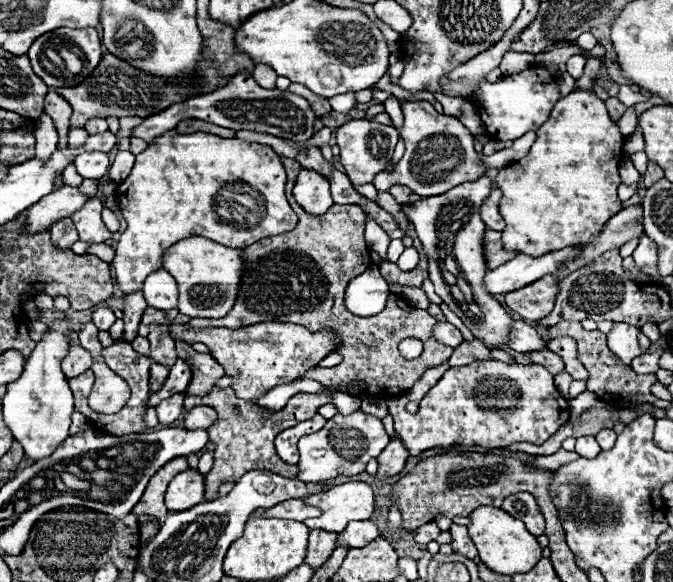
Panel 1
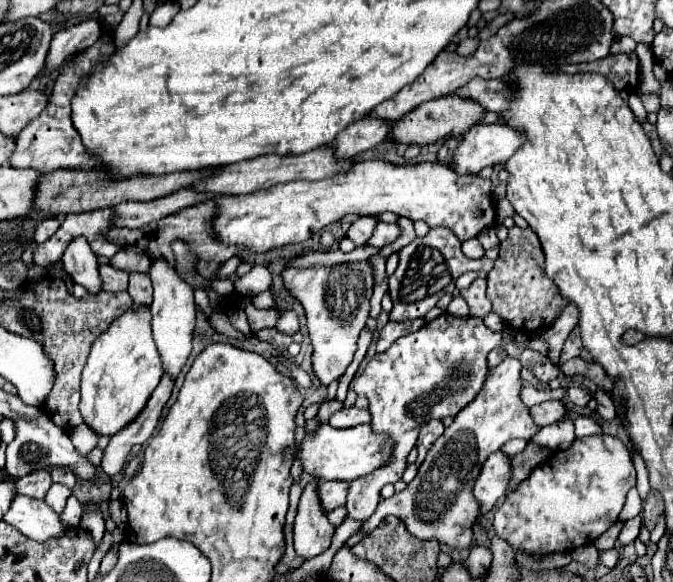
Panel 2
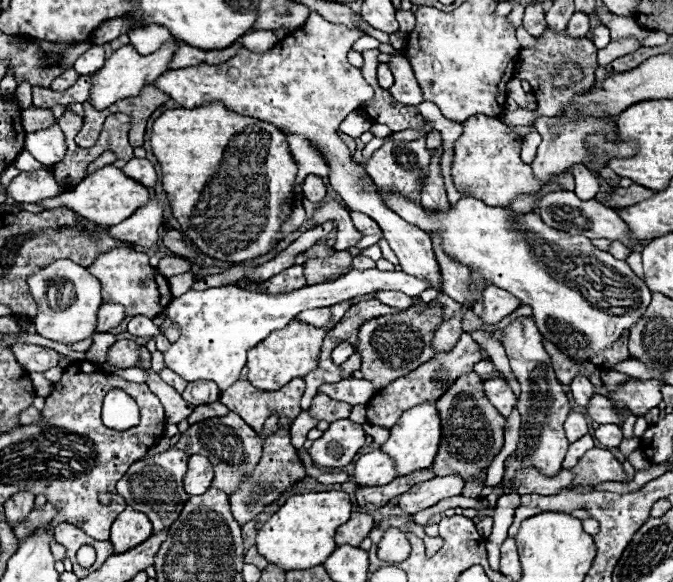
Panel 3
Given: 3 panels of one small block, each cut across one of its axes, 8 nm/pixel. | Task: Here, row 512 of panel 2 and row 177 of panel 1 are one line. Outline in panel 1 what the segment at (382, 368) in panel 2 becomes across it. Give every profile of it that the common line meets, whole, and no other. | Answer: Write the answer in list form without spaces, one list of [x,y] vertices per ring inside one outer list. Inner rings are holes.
[[[350,120],[336,130],[336,142],[340,146],[340,158],[346,168],[346,176],[352,184],[372,182],[374,174],[382,172],[392,160],[394,146],[398,142],[398,130],[394,126],[382,126],[372,120]]]

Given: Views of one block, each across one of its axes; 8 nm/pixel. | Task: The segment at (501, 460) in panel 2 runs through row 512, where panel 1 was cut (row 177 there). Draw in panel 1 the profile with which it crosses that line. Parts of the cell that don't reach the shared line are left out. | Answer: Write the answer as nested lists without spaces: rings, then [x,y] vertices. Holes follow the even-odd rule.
[[[482,176],[474,182],[464,182],[462,186],[454,186],[446,194],[424,198],[414,204],[404,204],[402,212],[414,222],[420,242],[424,244],[424,252],[428,256],[430,280],[434,282],[436,294],[462,318],[462,322],[470,328],[470,332],[482,340],[490,350],[508,348],[512,316],[500,306],[484,290],[486,264],[482,254],[482,234],[486,224],[480,220],[480,204],[490,194],[492,180]],[[466,288],[470,296],[466,296]]]

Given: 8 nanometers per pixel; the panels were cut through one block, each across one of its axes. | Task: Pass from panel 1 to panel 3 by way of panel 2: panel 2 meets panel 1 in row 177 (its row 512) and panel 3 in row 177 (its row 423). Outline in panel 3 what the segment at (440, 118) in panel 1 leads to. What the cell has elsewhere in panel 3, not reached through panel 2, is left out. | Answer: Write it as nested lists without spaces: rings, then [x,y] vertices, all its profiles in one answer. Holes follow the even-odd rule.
[[[484,114],[470,116],[464,122],[462,136],[454,142],[452,178],[462,196],[472,196],[488,206],[506,206],[518,194],[536,192],[540,182],[534,180],[532,168],[520,160],[522,136],[518,136],[510,126],[498,118]]]

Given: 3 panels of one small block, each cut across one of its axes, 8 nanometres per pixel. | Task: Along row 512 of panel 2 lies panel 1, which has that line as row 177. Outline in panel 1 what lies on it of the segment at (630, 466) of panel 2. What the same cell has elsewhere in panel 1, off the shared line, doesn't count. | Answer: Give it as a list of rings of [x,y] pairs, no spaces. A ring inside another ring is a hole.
[[[580,90],[560,98],[550,118],[536,134],[538,138],[532,144],[528,156],[502,168],[494,178],[496,188],[502,190],[500,214],[506,222],[502,246],[518,254],[530,254],[532,258],[550,250],[562,250],[562,246],[586,246],[590,238],[602,230],[608,218],[622,208],[616,190],[620,184],[618,164],[622,158],[624,138],[618,130],[618,124],[610,120],[604,102],[594,92]]]

